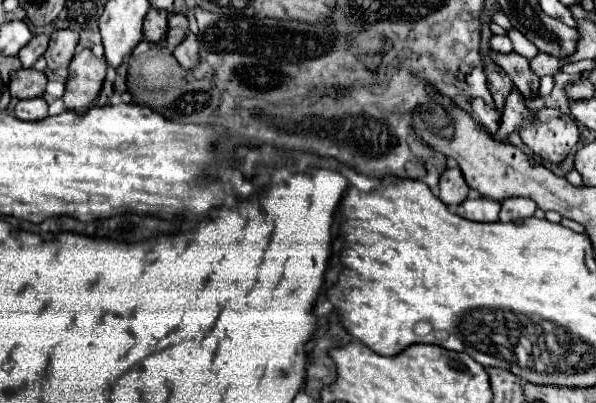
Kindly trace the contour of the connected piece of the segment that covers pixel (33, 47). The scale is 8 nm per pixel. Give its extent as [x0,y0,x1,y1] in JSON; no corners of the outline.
[19,36,49,68]

